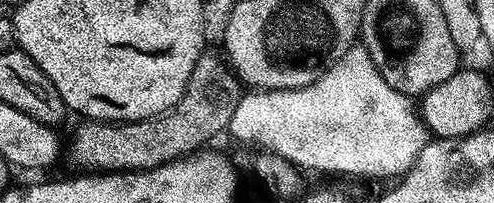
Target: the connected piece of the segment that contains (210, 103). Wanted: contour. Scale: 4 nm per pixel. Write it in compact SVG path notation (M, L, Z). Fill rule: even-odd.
M205 53L193 65L193 73L189 73L189 81L185 85L183 99L177 101L175 107L170 107L165 113L154 115L151 119L139 119L136 123L112 123L110 121L83 121L76 129L69 145L83 169L94 169L99 173L134 173L137 171L152 171L175 159L184 158L200 149L206 148L210 139L226 132L233 117L234 107L241 96L241 84L228 69L224 60L218 54Z

